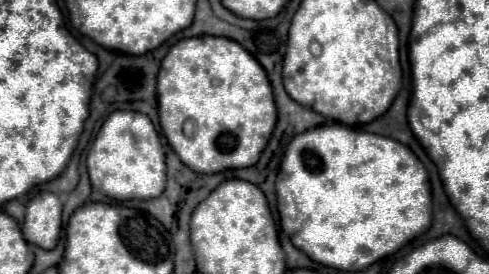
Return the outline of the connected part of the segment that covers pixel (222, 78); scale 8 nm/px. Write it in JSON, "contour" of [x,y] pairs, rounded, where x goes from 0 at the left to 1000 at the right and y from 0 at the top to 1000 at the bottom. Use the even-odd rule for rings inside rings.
{"contour":[[[448,131],[378,139],[350,168],[325,248],[321,358],[325,445],[342,518],[354,533],[370,591],[403,635],[440,635],[452,620],[517,606],[546,533],[566,445],[558,328],[538,241],[481,146]]]}

